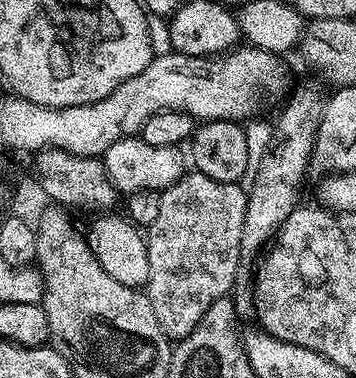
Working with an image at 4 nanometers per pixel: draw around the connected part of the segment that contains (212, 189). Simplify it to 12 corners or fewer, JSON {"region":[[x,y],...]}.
{"region":[[198,172],[159,195],[145,293],[189,336],[241,265],[247,191]]}

